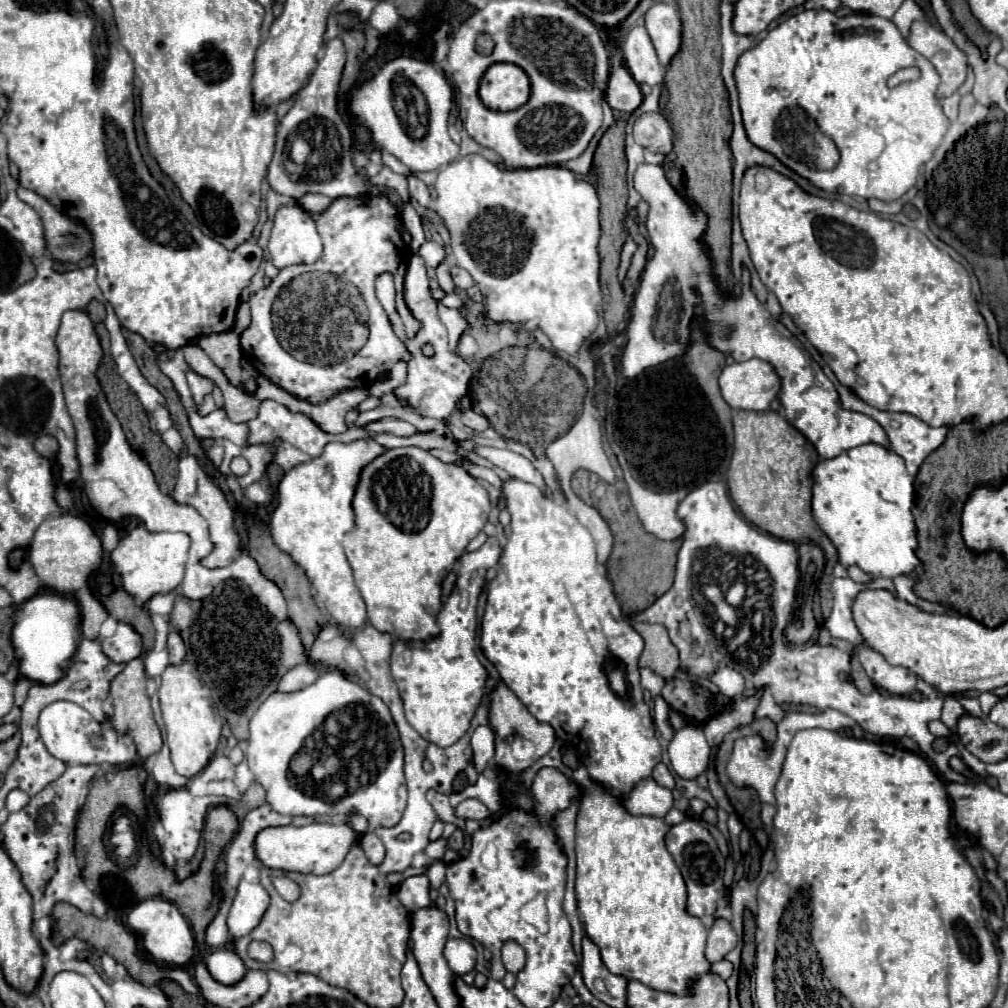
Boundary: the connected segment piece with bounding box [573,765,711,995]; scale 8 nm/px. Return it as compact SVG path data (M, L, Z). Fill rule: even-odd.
M579 765L573 769L573 781L581 785L585 791L579 805L577 817L577 837L575 837L575 851L577 851L577 879L575 879L575 895L577 895L577 911L581 915L583 927L587 937L599 947L601 959L605 967L615 973L623 975L625 979L641 981L643 985L665 991L673 995L693 993L693 981L711 973L711 963L705 957L705 939L707 929L699 917L693 917L685 909L687 889L677 869L673 857L665 849L665 833L669 825L657 817L633 817L621 805L619 799L613 797L607 789L595 785L589 777L587 769Z

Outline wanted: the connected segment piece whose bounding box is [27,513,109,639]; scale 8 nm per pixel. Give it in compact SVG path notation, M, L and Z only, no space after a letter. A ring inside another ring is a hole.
M71 513L51 515L35 531L27 559L33 563L35 573L47 587L55 589L55 593L71 595L73 599L77 599L81 609L81 631L85 637L97 639L99 627L109 617L109 613L105 613L105 605L101 605L101 601L91 593L89 587L91 573L103 563L103 545L93 527L85 519Z

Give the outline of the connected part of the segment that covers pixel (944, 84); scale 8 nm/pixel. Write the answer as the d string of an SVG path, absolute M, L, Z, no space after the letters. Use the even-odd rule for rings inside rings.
M919 19L911 25L913 37L909 33L907 41L913 49L917 49L921 55L925 55L935 69L939 71L941 85L939 85L939 97L947 97L955 93L967 77L967 61L965 53L953 43L951 37L947 37L941 29L933 27L927 19Z

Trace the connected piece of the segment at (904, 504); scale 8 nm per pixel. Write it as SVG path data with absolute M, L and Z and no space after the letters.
M859 445L859 447L853 447L845 453L841 453L839 457L835 459L827 459L827 461L821 461L815 469L813 469L813 517L817 521L817 525L825 531L825 535L831 539L831 543L835 545L837 553L839 553L839 563L843 567L851 567L851 565L857 565L861 567L865 573L873 575L873 577L899 577L899 575L905 575L905 573L911 573L915 567L921 565L919 557L915 555L917 551L917 527L915 527L915 521L913 521L913 515L911 515L911 507L913 507L913 499L915 499L915 489L913 489L913 477L907 473L905 469L905 463L899 455L895 455L891 449L883 449L879 445Z

